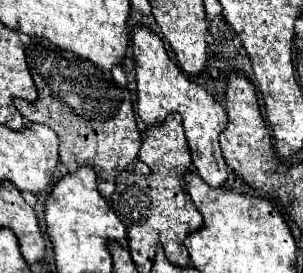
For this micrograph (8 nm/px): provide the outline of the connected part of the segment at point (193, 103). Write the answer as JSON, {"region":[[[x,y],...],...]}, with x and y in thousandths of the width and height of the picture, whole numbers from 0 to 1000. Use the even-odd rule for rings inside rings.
{"region":[[[439,99],[432,136],[439,172],[439,216],[446,216],[446,282],[452,282],[452,414],[479,443],[479,458],[512,465],[545,436],[558,414],[584,407],[604,429],[611,502],[624,524],[630,582],[644,604],[644,626],[670,648],[670,663],[696,685],[736,685],[749,663],[749,604],[729,568],[723,538],[723,487],[749,458],[749,421],[729,377],[710,370],[710,355],[630,297],[551,201],[538,150],[518,121],[505,121],[492,99]]]}

